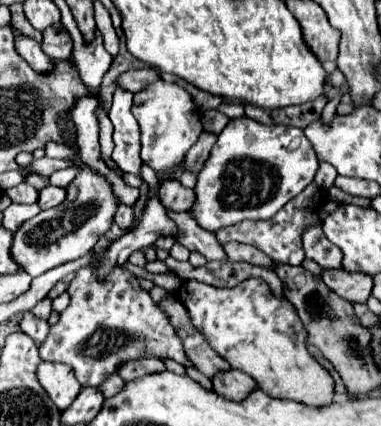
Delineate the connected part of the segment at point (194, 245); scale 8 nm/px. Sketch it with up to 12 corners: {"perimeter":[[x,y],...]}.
{"perimeter":[[166,211],[186,249],[208,261],[226,259],[216,235],[200,229],[192,211]]}

